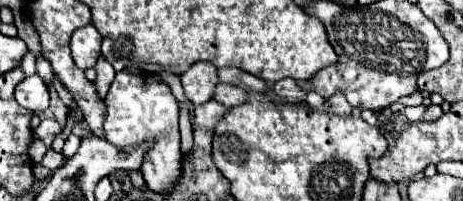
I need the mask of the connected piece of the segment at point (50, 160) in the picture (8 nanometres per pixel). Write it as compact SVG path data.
M49 149L45 156L43 157L42 161L40 164L44 166L45 168L48 168L51 171L54 171L61 166L64 165L66 161L66 158L63 156L63 161L62 161L62 155L61 153L57 153L52 149Z

